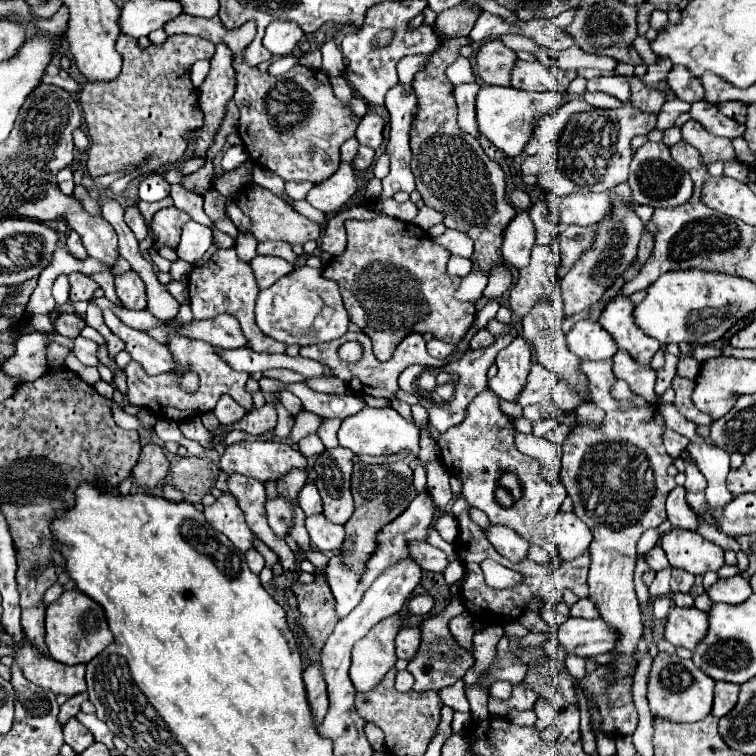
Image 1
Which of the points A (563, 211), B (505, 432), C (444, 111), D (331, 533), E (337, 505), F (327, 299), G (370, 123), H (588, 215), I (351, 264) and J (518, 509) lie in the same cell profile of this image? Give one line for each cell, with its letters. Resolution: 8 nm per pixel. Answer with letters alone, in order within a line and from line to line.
A H
B J
C
D
E
F
G
I

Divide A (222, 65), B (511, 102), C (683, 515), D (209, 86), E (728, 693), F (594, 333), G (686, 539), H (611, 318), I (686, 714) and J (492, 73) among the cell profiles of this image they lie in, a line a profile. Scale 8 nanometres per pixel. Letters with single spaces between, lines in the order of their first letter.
A D
B
C
E
F
G
H
I
J

